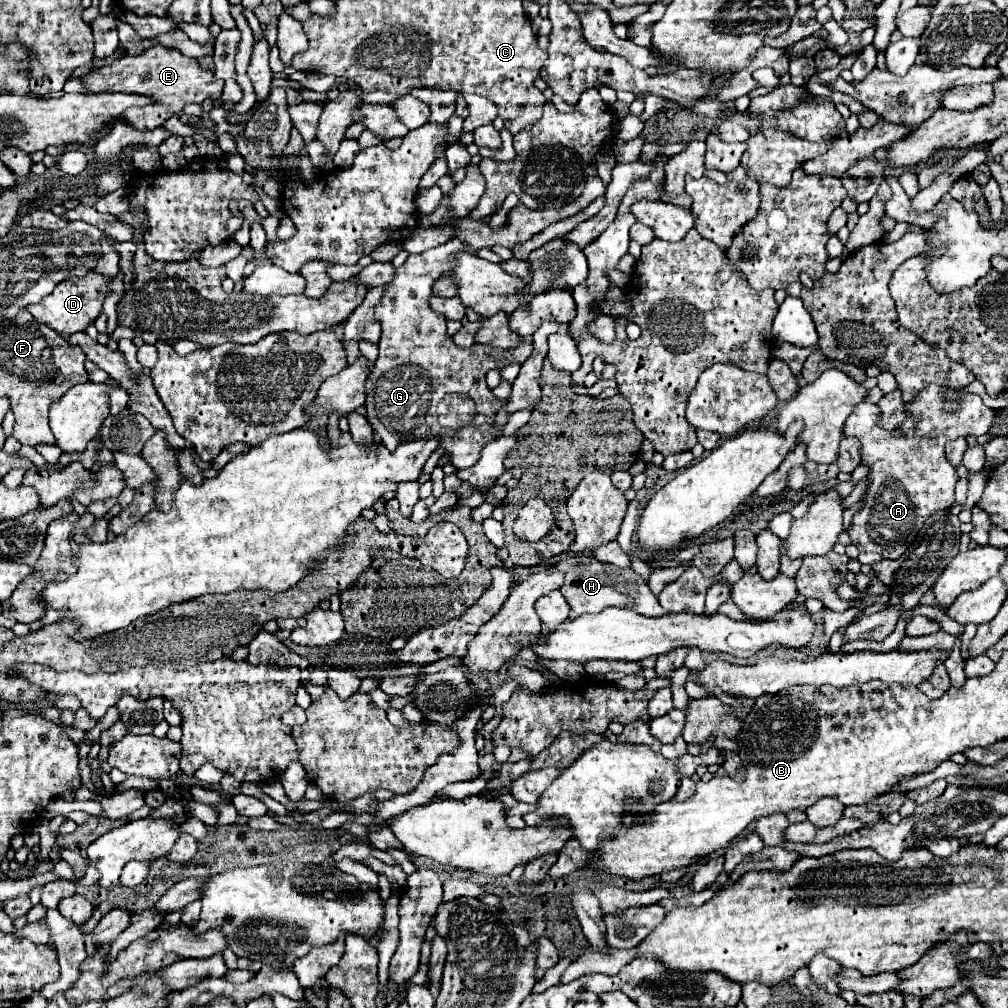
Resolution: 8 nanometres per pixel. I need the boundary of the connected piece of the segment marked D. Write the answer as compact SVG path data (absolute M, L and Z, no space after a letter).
M89 272L83 278L77 278L77 282L65 280L61 284L55 286L55 290L51 292L51 296L45 296L41 302L31 304L27 310L33 314L33 318L39 324L47 324L49 328L53 328L55 332L61 334L73 334L73 332L81 332L85 330L89 324L95 322L95 318L101 314L103 310L103 302L109 294L109 286L113 280L107 280L105 276L97 274L97 272Z

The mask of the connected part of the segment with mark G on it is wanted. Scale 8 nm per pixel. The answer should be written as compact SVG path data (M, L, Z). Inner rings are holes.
M457 238L421 254L409 254L407 262L397 268L391 284L383 286L383 298L375 306L375 320L383 330L379 356L365 382L367 420L375 438L381 440L387 450L393 452L399 444L415 438L439 438L439 448L457 470L473 466L479 460L481 448L499 434L493 428L493 418L503 402L497 400L485 384L485 372L510 364L521 365L533 350L533 342L527 338L513 350L495 350L481 344L459 348L453 344L443 316L431 310L429 298L433 282L449 270L449 254L461 250L475 254L475 250L465 248ZM461 398L471 398L473 402L463 404L465 410L461 410ZM437 412L473 412L473 418L467 426L457 428L453 422L451 426L447 426L447 422L437 424Z

